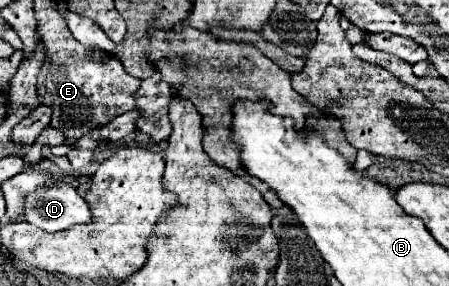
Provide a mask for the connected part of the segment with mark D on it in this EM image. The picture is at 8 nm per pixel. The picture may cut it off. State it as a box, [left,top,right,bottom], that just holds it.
[25,184,93,232]

